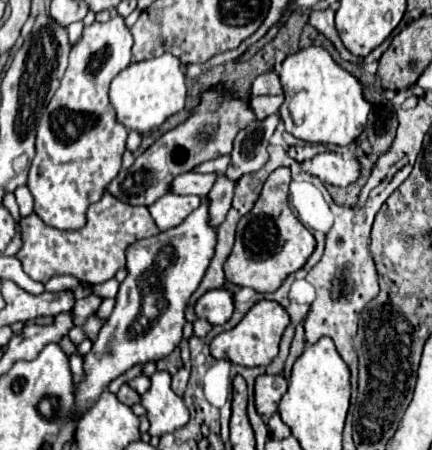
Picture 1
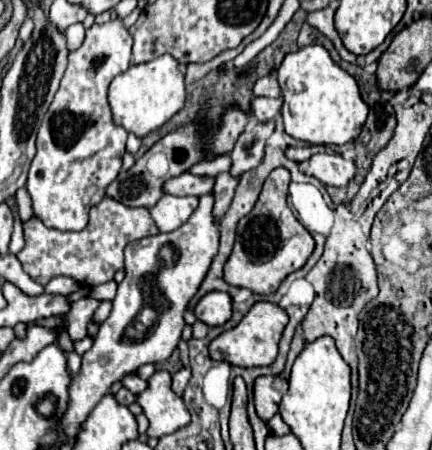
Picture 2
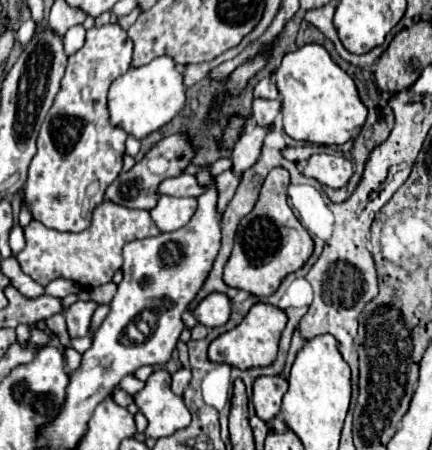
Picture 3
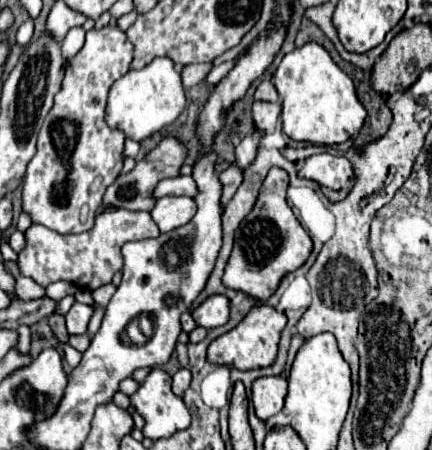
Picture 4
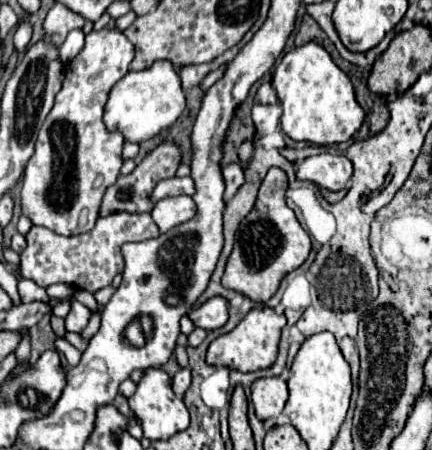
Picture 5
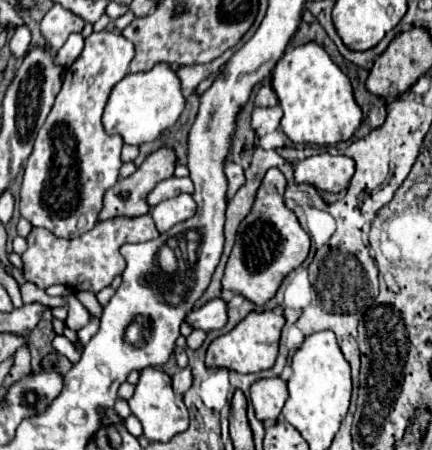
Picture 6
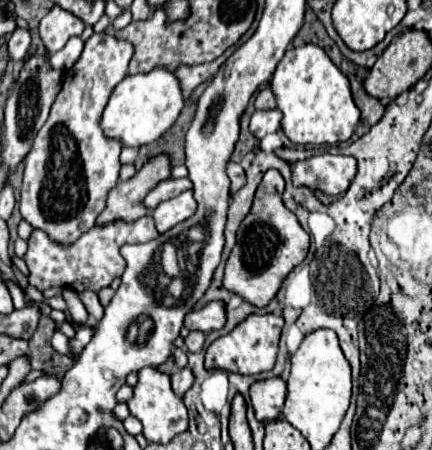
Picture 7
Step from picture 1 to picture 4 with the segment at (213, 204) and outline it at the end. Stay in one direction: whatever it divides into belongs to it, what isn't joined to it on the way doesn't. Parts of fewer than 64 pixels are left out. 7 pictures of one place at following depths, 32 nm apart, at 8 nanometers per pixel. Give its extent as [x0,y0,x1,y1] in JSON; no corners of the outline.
[220,166,242,208]

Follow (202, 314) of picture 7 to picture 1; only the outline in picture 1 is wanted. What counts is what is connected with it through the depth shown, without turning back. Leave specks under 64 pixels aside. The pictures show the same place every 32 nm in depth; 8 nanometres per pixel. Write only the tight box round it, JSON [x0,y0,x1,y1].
[194,290,234,324]

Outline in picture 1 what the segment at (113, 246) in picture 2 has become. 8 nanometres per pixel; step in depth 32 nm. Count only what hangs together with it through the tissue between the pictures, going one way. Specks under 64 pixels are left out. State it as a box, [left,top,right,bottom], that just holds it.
[16,190,160,284]

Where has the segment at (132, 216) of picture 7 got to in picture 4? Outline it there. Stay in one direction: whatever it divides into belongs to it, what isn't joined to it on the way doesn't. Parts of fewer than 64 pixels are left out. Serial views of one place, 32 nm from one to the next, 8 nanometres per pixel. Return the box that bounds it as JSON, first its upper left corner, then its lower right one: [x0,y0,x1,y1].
[104,136,188,212]

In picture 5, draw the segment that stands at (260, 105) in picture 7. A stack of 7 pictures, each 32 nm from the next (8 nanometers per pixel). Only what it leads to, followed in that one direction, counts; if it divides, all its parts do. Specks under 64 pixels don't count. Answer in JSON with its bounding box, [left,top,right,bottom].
[256,80,278,104]

